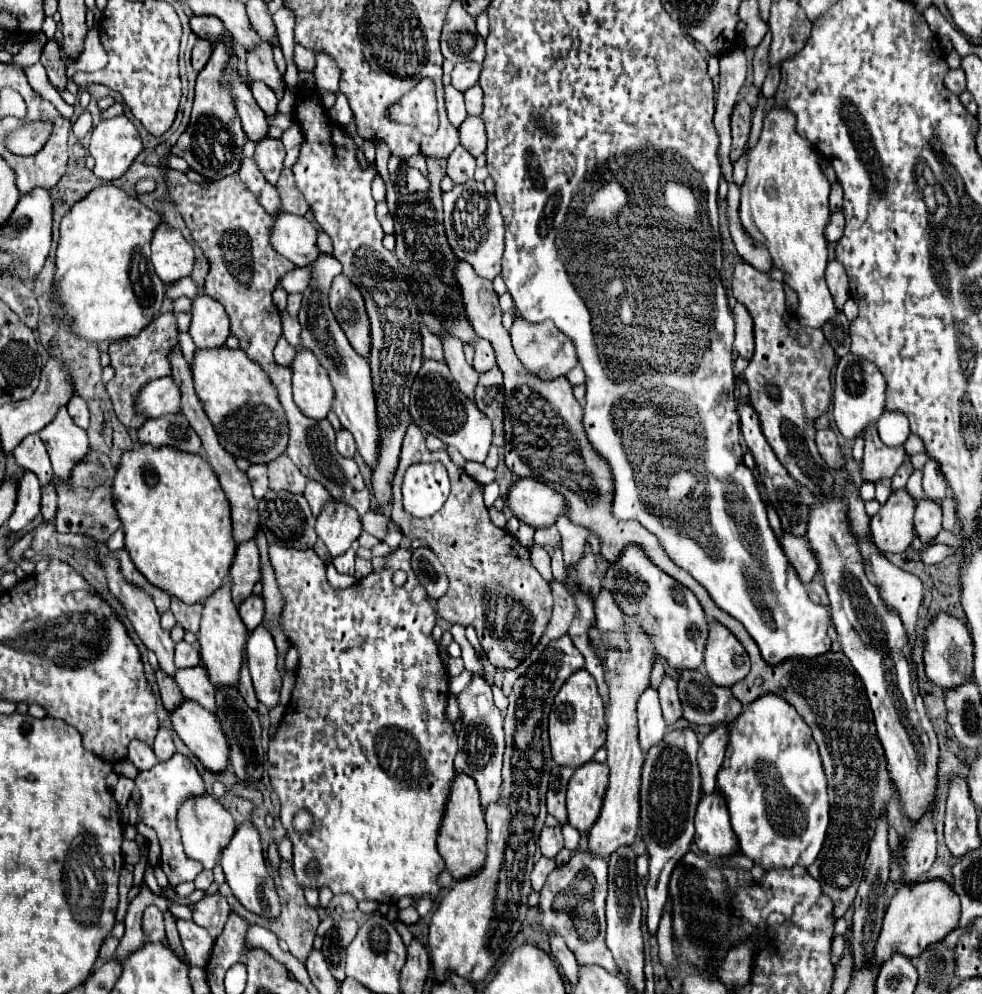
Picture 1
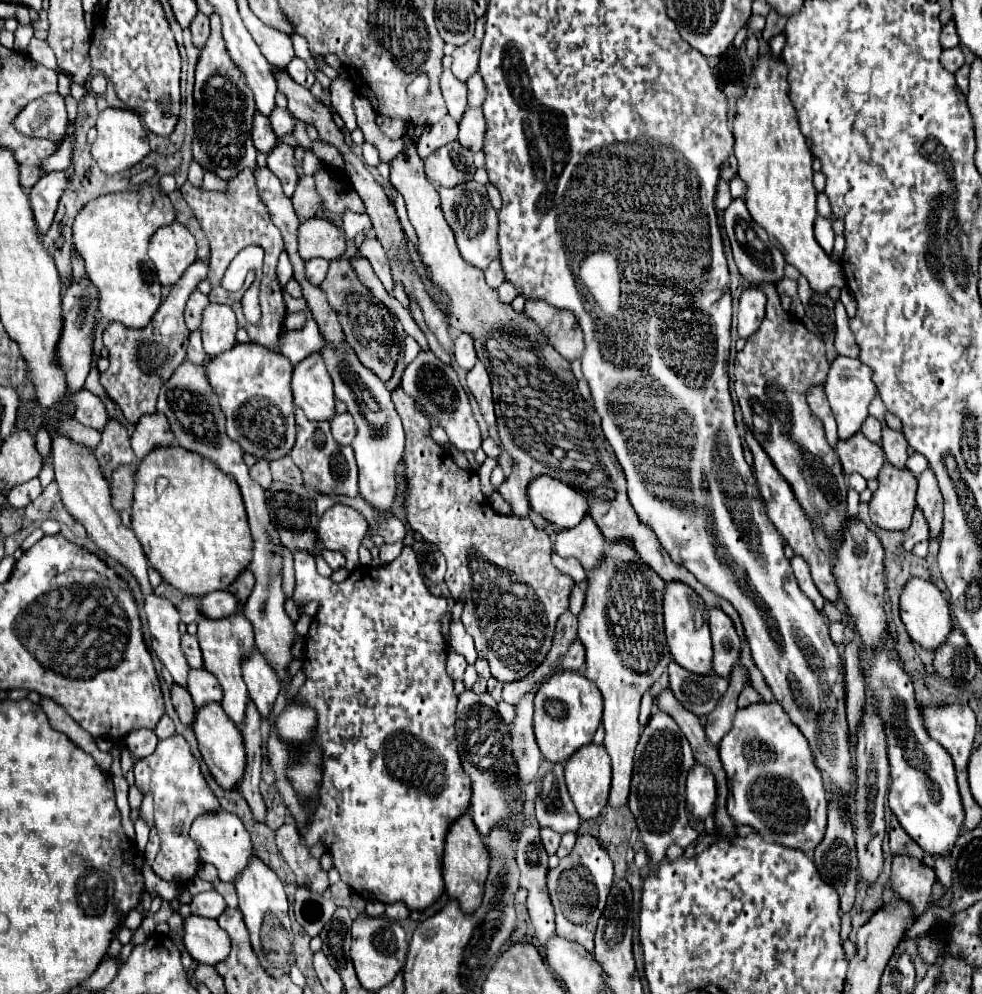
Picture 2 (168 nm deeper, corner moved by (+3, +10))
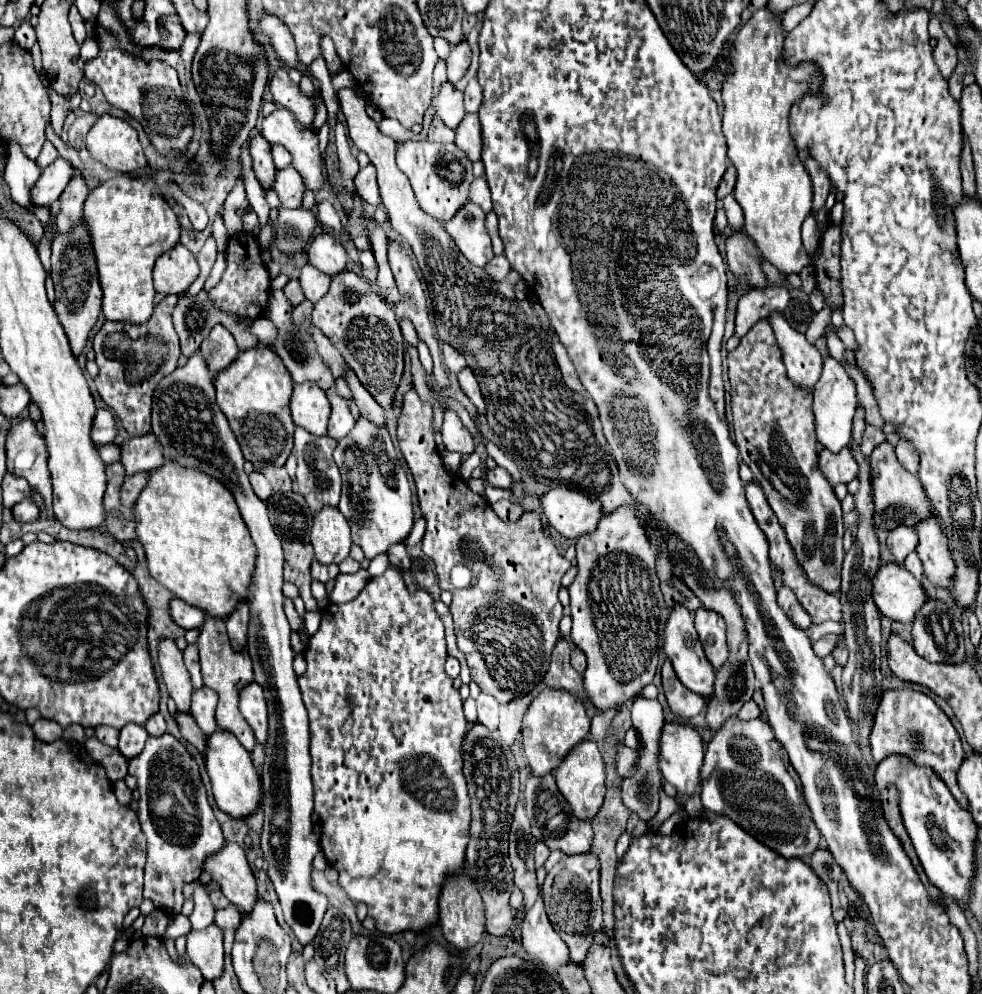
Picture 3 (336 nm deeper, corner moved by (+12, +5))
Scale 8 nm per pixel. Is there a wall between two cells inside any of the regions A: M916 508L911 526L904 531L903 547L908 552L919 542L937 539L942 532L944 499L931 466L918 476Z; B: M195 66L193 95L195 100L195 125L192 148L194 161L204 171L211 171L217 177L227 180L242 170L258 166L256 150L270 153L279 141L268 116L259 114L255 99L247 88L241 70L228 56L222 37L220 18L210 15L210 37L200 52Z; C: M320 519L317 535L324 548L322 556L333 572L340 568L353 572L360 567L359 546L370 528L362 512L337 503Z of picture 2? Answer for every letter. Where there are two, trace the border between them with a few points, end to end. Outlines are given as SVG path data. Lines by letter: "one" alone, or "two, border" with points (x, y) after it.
A: two, border (917, 509), (926, 518), (931, 538)
B: two, border (255, 109), (250, 136), (252, 144), (256, 149)
C: two, border (324, 549), (327, 548), (340, 552), (343, 555), (346, 567)

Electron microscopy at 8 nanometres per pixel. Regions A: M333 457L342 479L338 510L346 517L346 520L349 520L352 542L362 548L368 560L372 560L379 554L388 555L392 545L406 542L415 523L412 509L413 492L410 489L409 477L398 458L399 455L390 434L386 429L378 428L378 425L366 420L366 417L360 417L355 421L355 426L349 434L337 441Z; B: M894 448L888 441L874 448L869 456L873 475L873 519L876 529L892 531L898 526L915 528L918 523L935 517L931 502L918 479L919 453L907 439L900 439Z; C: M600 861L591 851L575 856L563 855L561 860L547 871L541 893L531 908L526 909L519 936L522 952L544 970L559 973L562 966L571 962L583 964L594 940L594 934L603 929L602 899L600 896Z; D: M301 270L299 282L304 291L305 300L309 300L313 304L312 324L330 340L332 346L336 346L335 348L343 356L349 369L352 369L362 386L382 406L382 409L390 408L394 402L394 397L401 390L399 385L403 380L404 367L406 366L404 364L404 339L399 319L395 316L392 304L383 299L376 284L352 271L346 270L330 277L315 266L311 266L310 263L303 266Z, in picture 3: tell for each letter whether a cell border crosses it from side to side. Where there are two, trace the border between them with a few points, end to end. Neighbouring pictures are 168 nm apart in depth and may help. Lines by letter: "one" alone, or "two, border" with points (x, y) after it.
A: one
B: two, border (895, 448), (894, 453), (897, 459), (916, 475)
C: two, border (540, 893), (549, 923), (567, 947), (570, 960)
D: two, border (332, 277), (328, 291), (313, 305)

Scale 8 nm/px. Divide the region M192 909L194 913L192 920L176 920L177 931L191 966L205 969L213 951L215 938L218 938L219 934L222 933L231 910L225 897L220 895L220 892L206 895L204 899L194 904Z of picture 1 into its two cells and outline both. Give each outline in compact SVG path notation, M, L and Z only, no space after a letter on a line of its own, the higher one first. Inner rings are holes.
M220 892L208 894L193 907L192 920L194 924L207 929L213 938L218 938L224 929L224 924L230 915L230 907Z
M178 919L176 922L181 944L191 966L205 969L213 951L215 938L211 937L207 929L199 927L191 920Z

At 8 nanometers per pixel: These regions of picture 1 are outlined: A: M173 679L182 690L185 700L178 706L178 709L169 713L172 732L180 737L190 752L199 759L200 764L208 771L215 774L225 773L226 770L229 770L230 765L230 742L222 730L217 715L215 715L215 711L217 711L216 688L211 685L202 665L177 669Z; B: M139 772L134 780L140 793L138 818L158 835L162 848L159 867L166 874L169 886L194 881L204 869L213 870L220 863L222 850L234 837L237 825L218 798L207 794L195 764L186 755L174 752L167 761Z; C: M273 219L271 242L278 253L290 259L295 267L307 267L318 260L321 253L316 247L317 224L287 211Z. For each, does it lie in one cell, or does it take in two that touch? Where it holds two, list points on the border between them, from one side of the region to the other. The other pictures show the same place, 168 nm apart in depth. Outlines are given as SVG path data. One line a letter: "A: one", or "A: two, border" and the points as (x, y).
A: two, border (185, 699), (194, 700), (214, 712)
B: two, border (206, 794), (187, 799), (180, 806), (176, 817), (183, 851), (204, 868)
C: one

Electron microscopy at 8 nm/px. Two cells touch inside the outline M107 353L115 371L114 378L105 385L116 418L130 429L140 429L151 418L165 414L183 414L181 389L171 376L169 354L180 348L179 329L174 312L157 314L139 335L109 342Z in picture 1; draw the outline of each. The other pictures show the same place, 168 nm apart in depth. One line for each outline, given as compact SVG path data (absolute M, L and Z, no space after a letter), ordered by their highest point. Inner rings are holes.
M174 312L157 314L150 325L139 335L109 342L107 353L115 371L114 378L105 385L113 404L116 418L130 429L140 429L149 419L137 408L137 399L142 387L156 379L171 376L169 354L180 348L179 329Z
M172 376L156 379L142 387L137 408L151 419L165 414L183 414L181 389Z

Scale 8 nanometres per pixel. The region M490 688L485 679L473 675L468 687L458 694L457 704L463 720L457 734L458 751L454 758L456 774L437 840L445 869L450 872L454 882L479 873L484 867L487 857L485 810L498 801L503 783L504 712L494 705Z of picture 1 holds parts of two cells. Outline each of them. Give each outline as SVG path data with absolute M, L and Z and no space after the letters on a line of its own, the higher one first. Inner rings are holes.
M473 675L468 687L458 694L458 708L462 716L462 725L457 734L457 755L454 758L454 768L457 774L471 777L478 789L480 806L486 810L498 801L503 783L502 767L505 748L505 733L503 730L504 712L494 705L491 685L485 679Z
M455 774L450 789L447 811L441 824L437 847L445 869L450 872L454 882L471 877L484 867L487 857L487 828L485 810L480 806L478 789L471 777Z

